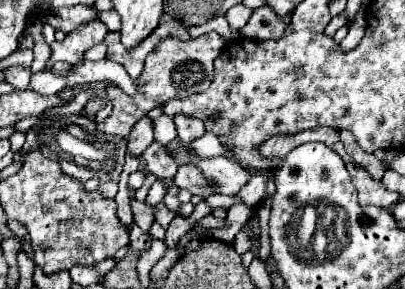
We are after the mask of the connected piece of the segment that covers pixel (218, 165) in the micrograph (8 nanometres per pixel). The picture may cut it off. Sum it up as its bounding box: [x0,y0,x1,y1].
[199,157,249,195]

